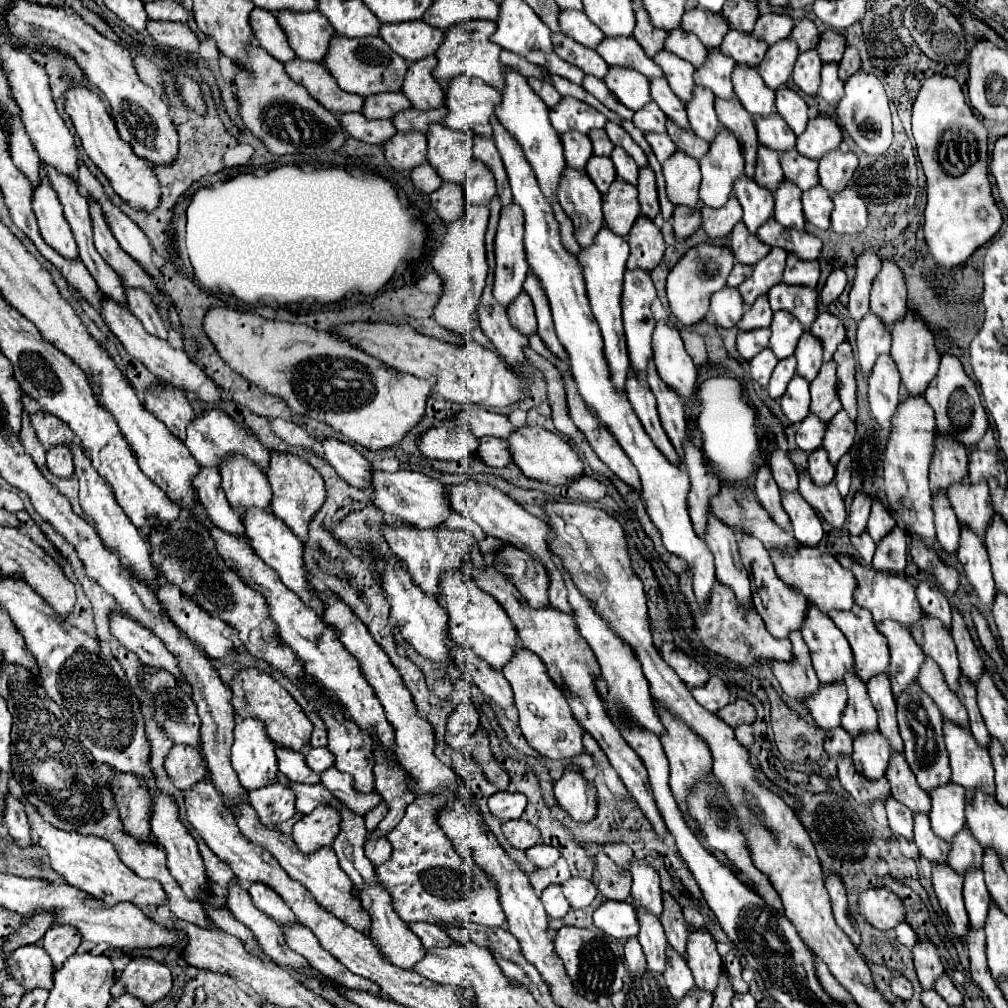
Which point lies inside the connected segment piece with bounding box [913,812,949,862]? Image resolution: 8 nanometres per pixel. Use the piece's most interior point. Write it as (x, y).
(932, 847)

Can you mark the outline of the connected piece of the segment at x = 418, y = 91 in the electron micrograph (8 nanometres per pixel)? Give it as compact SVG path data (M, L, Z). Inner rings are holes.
M427 56L423 60L413 62L407 68L401 92L417 110L429 110L445 104L445 92L431 76L431 70L435 64L437 64L435 56Z

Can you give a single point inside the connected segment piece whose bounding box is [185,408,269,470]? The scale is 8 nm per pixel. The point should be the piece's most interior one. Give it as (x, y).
(212, 434)

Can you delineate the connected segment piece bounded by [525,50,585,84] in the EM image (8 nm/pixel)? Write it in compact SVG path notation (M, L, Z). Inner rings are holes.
M537 50L537 52L529 52L525 58L527 58L529 62L535 62L535 64L543 66L549 74L563 76L563 78L575 82L575 84L581 84L583 76L585 76L577 66L561 60L555 52L541 52L541 50Z

